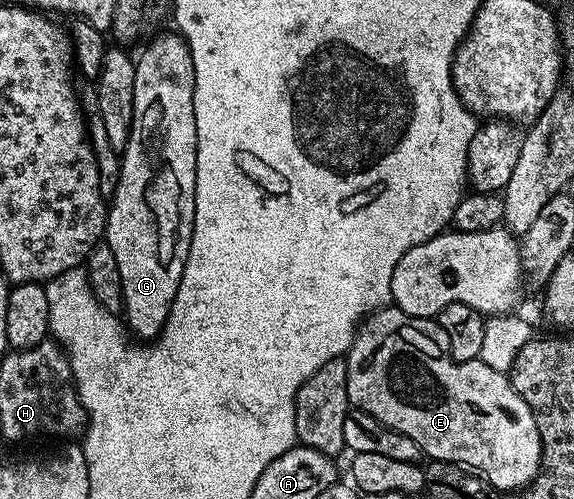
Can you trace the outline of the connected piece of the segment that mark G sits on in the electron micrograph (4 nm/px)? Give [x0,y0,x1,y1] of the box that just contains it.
[104,32,196,340]

